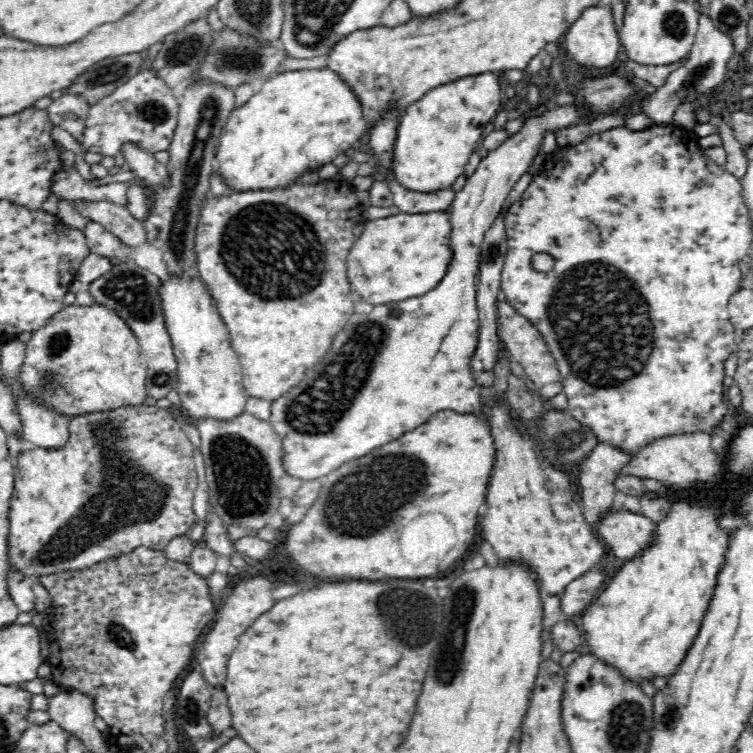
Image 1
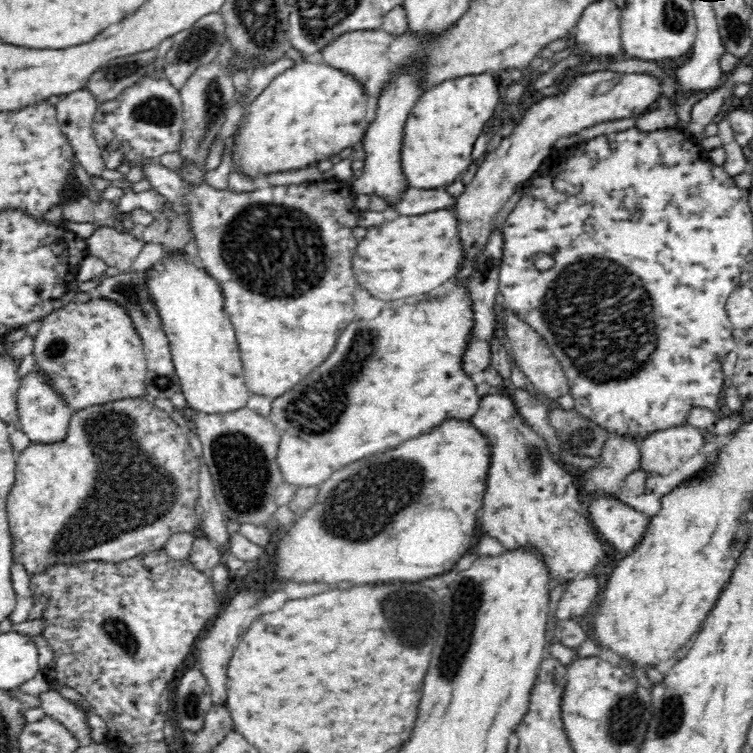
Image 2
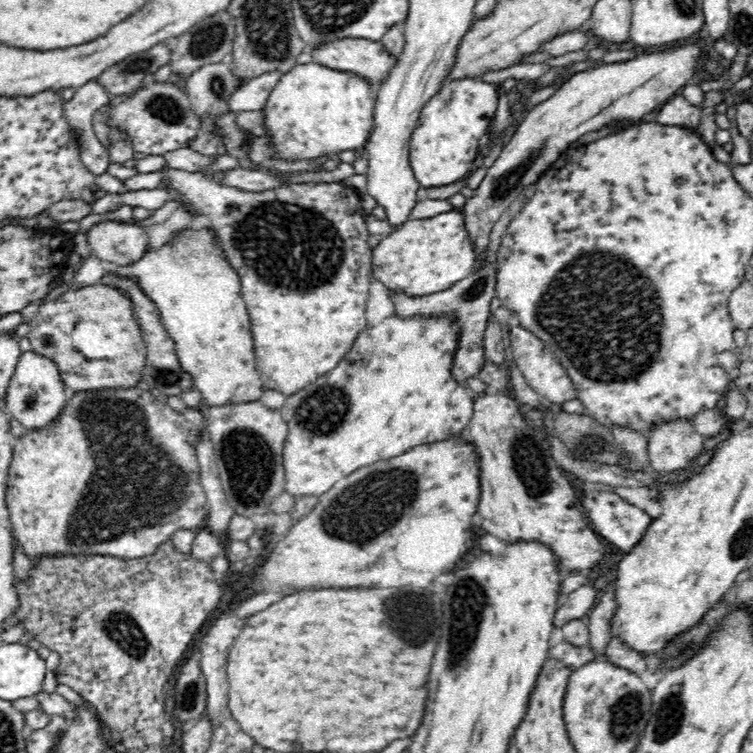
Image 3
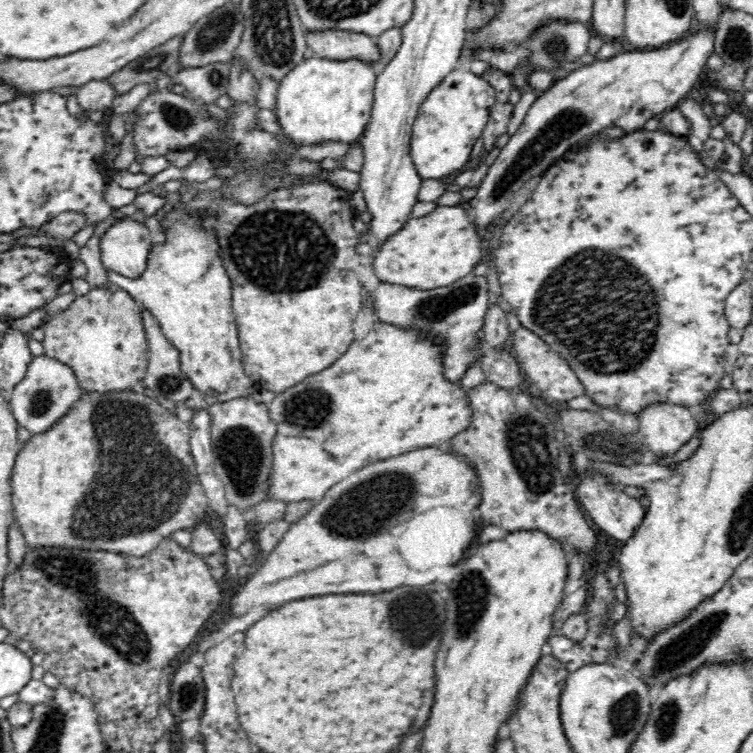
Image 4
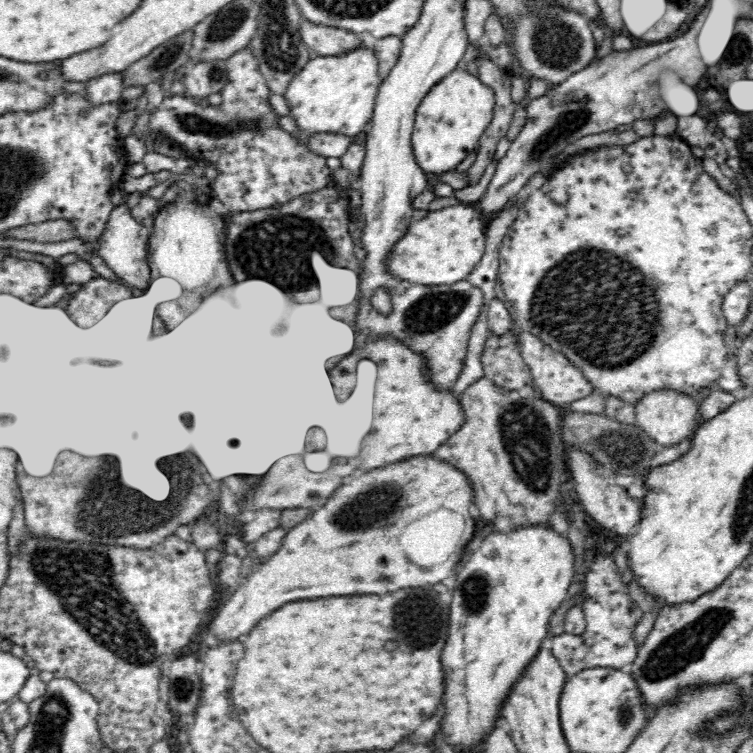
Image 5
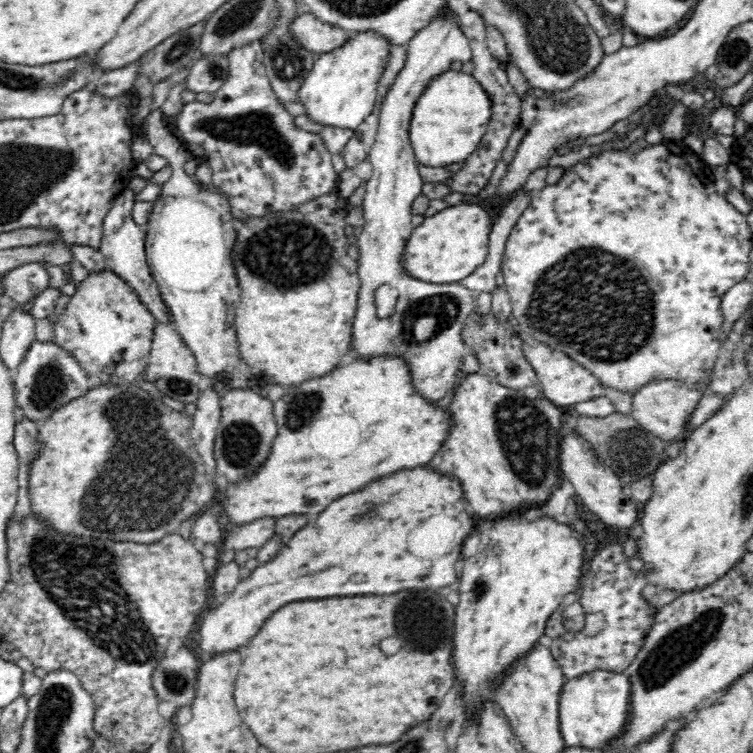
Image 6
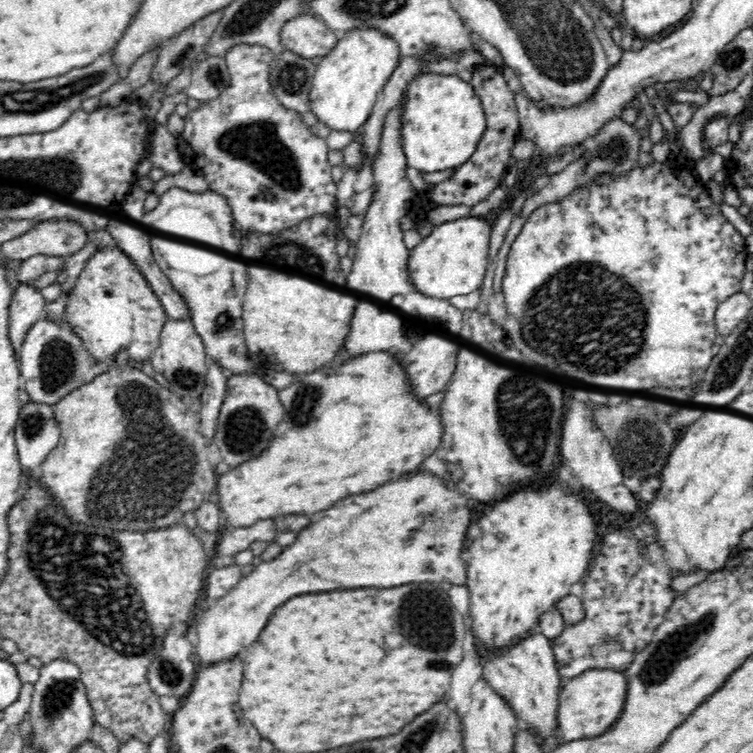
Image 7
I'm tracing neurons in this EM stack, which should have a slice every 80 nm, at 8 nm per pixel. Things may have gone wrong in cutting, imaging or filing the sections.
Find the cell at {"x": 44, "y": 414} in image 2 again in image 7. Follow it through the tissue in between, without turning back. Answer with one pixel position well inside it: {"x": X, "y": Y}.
{"x": 52, "y": 361}

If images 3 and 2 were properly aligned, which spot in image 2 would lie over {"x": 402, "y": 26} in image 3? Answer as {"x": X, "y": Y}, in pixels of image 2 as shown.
{"x": 402, "y": 18}

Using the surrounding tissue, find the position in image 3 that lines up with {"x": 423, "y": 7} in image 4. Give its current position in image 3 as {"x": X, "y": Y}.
{"x": 424, "y": 15}

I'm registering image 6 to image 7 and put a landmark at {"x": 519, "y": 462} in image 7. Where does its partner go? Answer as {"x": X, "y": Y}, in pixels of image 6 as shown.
{"x": 515, "y": 474}

